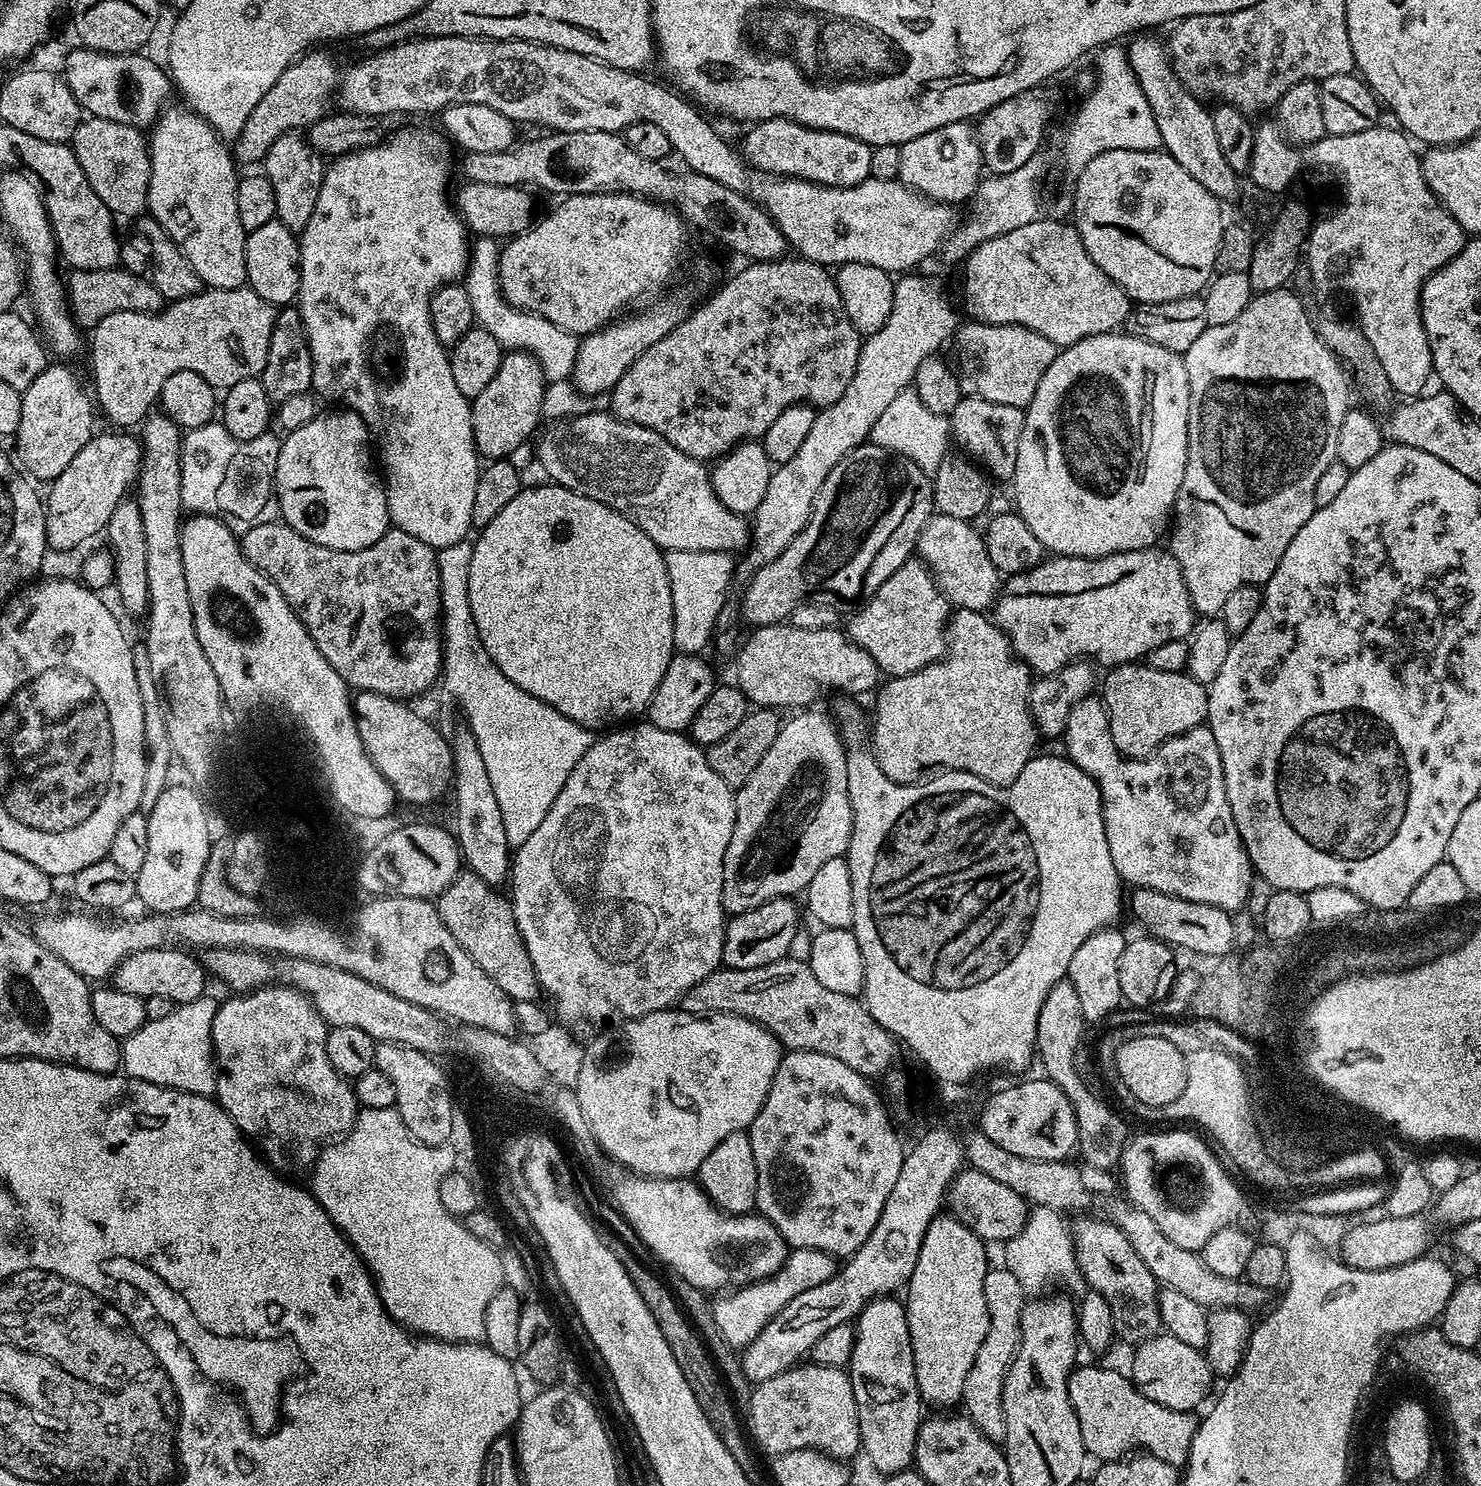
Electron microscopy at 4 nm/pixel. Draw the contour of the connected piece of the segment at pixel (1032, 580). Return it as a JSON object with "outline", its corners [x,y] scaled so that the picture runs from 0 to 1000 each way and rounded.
{"outline":[[[783,367],[772,369],[771,370],[763,370],[762,371],[756,371],[755,373],[744,374],[739,377],[734,377],[733,374],[708,373],[707,376],[703,377],[701,381],[698,381],[692,385],[688,385],[686,388],[680,388],[679,392],[677,396],[677,400],[673,402],[671,407],[671,413],[672,412],[672,420],[680,427],[684,439],[700,454],[716,452],[718,449],[720,449],[720,447],[724,446],[725,444],[738,443],[737,441],[740,441],[741,445],[739,444],[739,446],[741,448],[748,447],[747,448],[753,448],[755,447],[770,445],[774,443],[777,440],[777,437],[782,437],[782,435],[785,435],[787,432],[802,431],[803,429],[804,429],[806,423],[807,423],[809,419],[808,413],[807,410],[805,410],[805,406],[804,405],[804,400],[801,397],[801,392],[798,389],[798,384],[791,374],[791,371],[786,369],[785,371]]]}

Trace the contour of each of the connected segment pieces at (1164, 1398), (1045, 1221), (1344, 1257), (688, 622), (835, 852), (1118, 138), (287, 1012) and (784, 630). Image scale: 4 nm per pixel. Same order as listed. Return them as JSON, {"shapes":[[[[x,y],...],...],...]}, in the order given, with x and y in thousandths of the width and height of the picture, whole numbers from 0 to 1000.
{"shapes":[[[[785,896],[768,905],[763,927],[770,937],[789,948],[807,950],[815,939],[820,927],[812,909]]],[[[699,812],[695,815],[694,822],[690,828],[677,838],[677,853],[687,860],[692,870],[702,871],[710,864],[716,864],[718,861],[727,861],[727,839],[724,835],[724,828],[719,816],[709,814],[709,812]]],[[[937,817],[932,821],[926,821],[924,824],[916,824],[907,832],[903,845],[908,851],[917,855],[932,856],[949,849],[955,849],[962,845],[967,837],[967,826],[964,824],[964,818],[959,817],[952,820],[941,820]]],[[[455,370],[448,371],[450,386],[452,389],[452,402],[455,408],[455,437],[459,440],[473,440],[475,435],[480,434],[482,426],[484,425],[483,419],[486,417],[486,411],[492,404],[492,395],[494,393],[494,384],[498,382],[494,371],[475,371],[474,370]]],[[[540,478],[529,485],[527,489],[525,497],[523,497],[523,502],[515,507],[515,513],[509,515],[509,521],[501,528],[496,531],[497,537],[497,550],[496,550],[496,561],[493,561],[493,569],[490,569],[490,577],[489,578],[489,596],[488,596],[488,607],[489,608],[490,614],[498,616],[504,612],[509,612],[517,607],[524,606],[526,603],[537,604],[537,600],[542,601],[545,598],[547,591],[560,577],[566,577],[572,574],[574,569],[574,561],[575,561],[575,543],[574,542],[574,534],[571,525],[571,510],[573,504],[570,499],[570,496],[567,495],[565,485],[561,481],[556,479],[548,479],[550,478]]],[[[758,29],[746,30],[739,36],[739,56],[736,61],[731,65],[729,73],[725,78],[716,94],[716,105],[718,107],[718,113],[724,120],[729,118],[741,104],[747,101],[774,101],[783,102],[786,99],[785,90],[782,90],[782,82],[779,82],[779,77],[777,74],[777,69],[774,69],[774,63],[771,63],[771,58],[768,58],[768,52],[763,44],[761,32]]],[[[188,661],[184,662],[183,664],[172,665],[164,669],[157,669],[155,671],[152,676],[149,675],[147,678],[143,691],[143,707],[146,714],[144,740],[153,747],[153,750],[155,750],[155,752],[161,758],[162,761],[175,773],[178,780],[180,781],[187,789],[195,790],[194,789],[203,789],[205,786],[205,788],[210,787],[213,782],[213,779],[216,777],[217,773],[236,761],[238,756],[240,754],[242,750],[240,731],[228,721],[227,718],[225,717],[220,709],[223,690],[217,685],[217,682],[215,682],[215,680],[211,676],[211,672],[209,670],[202,668],[201,665],[192,664]]],[[[527,419],[525,420],[516,420],[510,422],[508,424],[508,427],[499,434],[498,439],[496,439],[497,445],[496,447],[496,452],[497,456],[496,456],[496,459],[500,466],[504,469],[506,473],[510,474],[511,476],[519,476],[522,478],[529,478],[529,476],[532,476],[536,475],[535,476],[544,476],[546,476],[554,467],[562,464],[566,463],[570,465],[570,467],[575,467],[577,468],[580,468],[579,467],[586,465],[587,463],[591,464],[592,462],[592,458],[594,457],[594,452],[589,443],[587,443],[587,440],[579,435],[573,429],[572,426],[570,426],[566,423],[556,423],[555,424],[542,424],[541,422],[536,422],[533,419]]]]}

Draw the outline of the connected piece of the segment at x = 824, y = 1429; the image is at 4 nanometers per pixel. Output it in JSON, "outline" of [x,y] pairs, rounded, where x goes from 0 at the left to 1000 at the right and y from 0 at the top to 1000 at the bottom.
{"outline":[[[541,917],[507,935],[504,961],[508,963],[511,973],[519,977],[519,980],[523,981],[533,976],[549,974],[564,983],[572,983],[573,980],[581,976],[577,933],[570,921]]]}

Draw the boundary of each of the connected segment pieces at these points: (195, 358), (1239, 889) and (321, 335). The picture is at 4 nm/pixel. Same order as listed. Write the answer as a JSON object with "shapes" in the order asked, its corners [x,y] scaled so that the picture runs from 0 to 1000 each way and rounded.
{"shapes":[[[[165,192],[163,194],[140,194],[140,195],[136,195],[132,197],[130,199],[117,202],[108,209],[104,211],[82,210],[76,211],[74,213],[69,214],[61,222],[63,258],[61,258],[61,260],[63,262],[63,269],[66,273],[67,277],[68,275],[70,277],[71,281],[76,285],[74,286],[78,287],[81,289],[89,289],[89,287],[91,289],[93,287],[97,286],[99,281],[103,277],[104,273],[107,270],[109,257],[112,257],[112,254],[115,254],[115,252],[120,252],[120,249],[131,249],[134,252],[136,252],[136,254],[139,254],[139,257],[142,257],[142,260],[147,262],[153,262],[155,260],[158,260],[158,257],[166,257],[166,254],[175,254],[176,250],[180,246],[180,238],[182,236],[182,225],[185,222],[186,211],[187,208],[184,205],[180,205],[177,201],[174,201],[174,198],[172,198],[169,194]]],[[[738,467],[731,470],[731,472],[722,478],[718,499],[721,503],[720,511],[733,518],[741,529],[749,577],[760,596],[782,599],[804,607],[814,607],[830,615],[837,614],[841,610],[847,589],[845,578],[840,571],[836,556],[833,556],[833,548],[831,548],[831,540],[828,537],[825,507],[822,507],[822,499],[820,499],[820,494],[815,489],[801,491],[785,499],[785,502],[774,510],[760,510],[752,502],[745,472]]],[[[270,86],[265,92],[264,90],[256,97],[228,105],[219,112],[217,128],[215,128],[212,144],[209,144],[209,149],[207,149],[205,155],[201,159],[203,192],[199,205],[203,208],[203,213],[205,217],[212,244],[211,261],[213,266],[217,270],[225,269],[227,271],[225,273],[232,273],[234,277],[242,278],[247,284],[255,302],[255,312],[258,316],[258,322],[262,332],[263,351],[267,355],[274,357],[274,359],[288,365],[288,367],[296,370],[301,367],[307,367],[307,365],[314,363],[319,357],[320,330],[323,330],[325,308],[321,303],[319,291],[319,273],[317,267],[313,266],[312,262],[309,262],[309,258],[307,258],[307,252],[304,252],[302,237],[300,232],[297,231],[296,227],[293,227],[293,219],[290,219],[290,201],[299,191],[309,190],[315,184],[317,174],[317,157],[313,153],[310,143],[304,137],[304,127],[302,129],[304,95],[299,88],[292,86]]]]}

